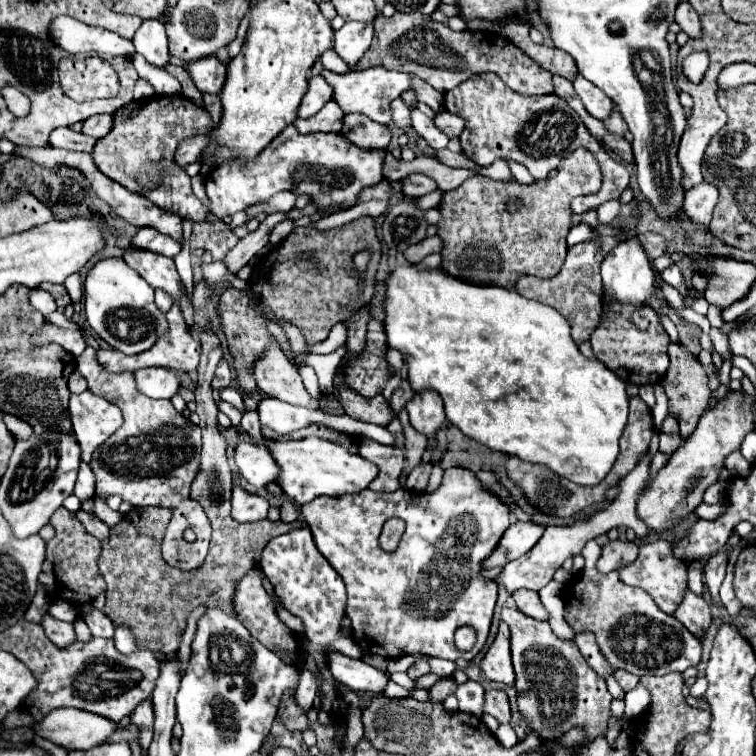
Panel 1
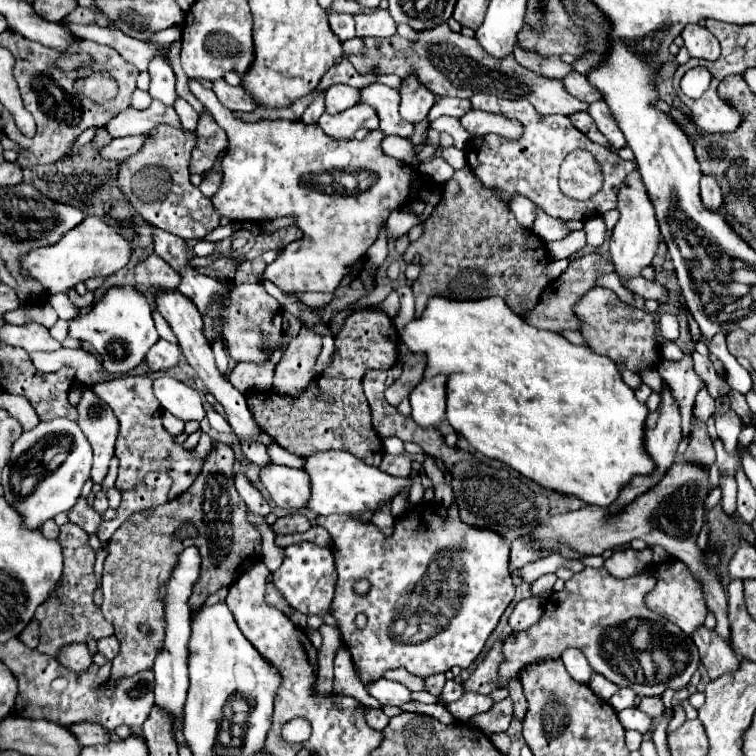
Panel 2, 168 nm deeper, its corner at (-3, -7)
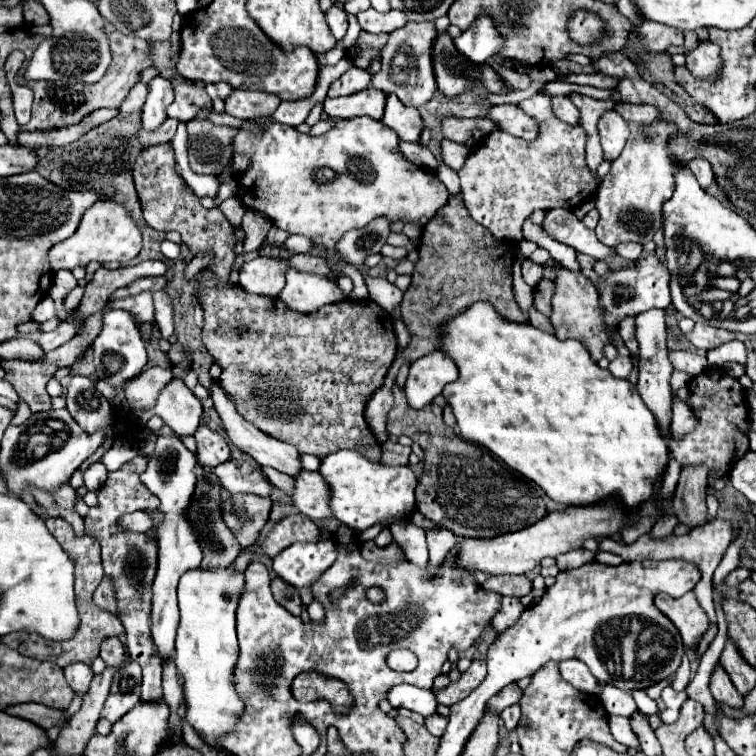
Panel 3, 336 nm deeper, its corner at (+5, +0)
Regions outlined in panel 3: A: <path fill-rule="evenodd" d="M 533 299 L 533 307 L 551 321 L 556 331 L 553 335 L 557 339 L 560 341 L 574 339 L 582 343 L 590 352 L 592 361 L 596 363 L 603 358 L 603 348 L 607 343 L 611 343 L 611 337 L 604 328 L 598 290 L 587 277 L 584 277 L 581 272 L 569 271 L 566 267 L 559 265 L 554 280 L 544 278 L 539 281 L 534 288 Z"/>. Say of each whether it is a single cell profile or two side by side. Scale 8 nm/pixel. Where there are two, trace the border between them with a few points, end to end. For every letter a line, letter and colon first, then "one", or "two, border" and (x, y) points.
A: two, border (554, 280), (554, 290), (550, 300), (550, 317)

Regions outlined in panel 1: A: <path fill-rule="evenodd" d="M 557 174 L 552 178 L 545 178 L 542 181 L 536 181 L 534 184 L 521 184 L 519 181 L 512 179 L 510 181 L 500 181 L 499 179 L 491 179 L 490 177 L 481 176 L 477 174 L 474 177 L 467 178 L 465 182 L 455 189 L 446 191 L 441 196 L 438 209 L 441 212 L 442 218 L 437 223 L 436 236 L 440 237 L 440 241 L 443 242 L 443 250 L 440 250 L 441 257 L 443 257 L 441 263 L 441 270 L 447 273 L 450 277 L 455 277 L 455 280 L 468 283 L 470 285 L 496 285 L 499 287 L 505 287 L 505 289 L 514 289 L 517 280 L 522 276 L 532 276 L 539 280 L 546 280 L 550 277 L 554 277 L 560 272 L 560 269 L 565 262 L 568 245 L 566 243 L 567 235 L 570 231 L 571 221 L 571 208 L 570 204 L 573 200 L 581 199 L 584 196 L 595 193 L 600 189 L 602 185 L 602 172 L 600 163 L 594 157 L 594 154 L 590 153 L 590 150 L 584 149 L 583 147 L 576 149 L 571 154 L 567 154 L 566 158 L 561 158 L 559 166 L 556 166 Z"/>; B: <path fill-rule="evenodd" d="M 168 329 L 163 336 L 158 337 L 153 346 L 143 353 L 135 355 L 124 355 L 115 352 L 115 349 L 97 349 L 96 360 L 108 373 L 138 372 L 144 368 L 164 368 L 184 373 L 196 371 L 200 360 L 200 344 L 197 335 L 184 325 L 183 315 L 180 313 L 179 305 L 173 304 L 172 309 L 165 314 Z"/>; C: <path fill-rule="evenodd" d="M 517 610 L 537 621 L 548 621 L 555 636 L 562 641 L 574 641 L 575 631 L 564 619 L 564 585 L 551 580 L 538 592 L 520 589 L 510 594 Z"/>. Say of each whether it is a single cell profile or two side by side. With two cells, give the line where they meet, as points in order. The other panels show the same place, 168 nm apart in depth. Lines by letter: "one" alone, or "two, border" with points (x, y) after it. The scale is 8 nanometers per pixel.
A: one
B: one
C: two, border (538, 591), (538, 596), (546, 610), (548, 620)

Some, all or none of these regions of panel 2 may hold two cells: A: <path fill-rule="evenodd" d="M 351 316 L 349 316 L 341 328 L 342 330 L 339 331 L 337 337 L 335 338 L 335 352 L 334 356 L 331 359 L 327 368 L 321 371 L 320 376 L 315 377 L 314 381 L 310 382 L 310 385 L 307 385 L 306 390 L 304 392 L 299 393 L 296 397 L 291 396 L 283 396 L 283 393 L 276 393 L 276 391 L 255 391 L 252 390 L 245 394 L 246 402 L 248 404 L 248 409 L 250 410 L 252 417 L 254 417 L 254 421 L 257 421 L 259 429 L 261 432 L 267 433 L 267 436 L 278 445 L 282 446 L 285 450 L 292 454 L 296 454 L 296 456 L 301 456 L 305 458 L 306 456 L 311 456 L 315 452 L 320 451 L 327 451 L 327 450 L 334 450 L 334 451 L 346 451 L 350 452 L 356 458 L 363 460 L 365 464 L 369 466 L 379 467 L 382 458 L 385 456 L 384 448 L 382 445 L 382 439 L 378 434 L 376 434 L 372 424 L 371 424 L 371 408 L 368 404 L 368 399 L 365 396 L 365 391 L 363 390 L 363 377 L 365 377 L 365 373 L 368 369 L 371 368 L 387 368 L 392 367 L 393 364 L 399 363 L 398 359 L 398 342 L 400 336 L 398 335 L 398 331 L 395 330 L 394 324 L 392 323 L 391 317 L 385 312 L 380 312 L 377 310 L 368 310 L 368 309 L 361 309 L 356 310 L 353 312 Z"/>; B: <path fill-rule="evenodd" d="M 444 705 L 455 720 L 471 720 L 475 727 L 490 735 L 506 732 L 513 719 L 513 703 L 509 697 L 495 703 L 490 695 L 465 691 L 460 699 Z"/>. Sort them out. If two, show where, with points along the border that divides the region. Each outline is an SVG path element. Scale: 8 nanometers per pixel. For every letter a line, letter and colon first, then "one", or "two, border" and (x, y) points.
A: one
B: two, border (495, 703), (486, 711), (481, 711), (469, 719)

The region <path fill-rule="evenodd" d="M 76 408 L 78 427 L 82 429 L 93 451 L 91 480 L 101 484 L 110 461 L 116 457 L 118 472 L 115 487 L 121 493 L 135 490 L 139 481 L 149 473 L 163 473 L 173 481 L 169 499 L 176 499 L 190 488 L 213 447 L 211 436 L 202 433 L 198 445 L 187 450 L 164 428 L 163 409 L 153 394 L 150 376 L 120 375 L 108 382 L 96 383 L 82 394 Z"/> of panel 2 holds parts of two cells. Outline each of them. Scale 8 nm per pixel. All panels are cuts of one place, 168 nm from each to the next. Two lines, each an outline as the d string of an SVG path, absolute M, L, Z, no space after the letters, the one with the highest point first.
M120 375L108 382L96 383L92 391L114 411L119 422L119 434L115 444L118 472L115 487L119 492L135 490L139 481L149 473L163 473L170 476L173 484L169 499L176 499L186 492L194 479L202 471L204 460L213 447L213 439L202 433L194 449L183 448L173 434L163 425L163 409L153 394L153 381L150 376Z
M87 389L77 406L77 424L93 451L91 480L101 484L106 477L110 461L115 457L115 444L119 422L114 411L92 389Z

